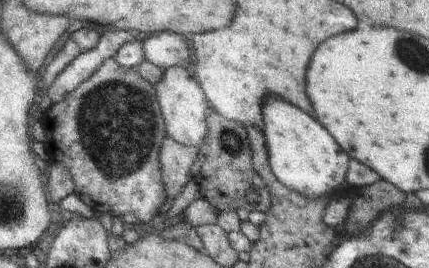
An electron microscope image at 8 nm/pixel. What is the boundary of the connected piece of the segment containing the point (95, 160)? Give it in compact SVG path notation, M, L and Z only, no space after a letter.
M114 58L105 60L94 75L73 88L59 103L46 105L42 124L45 130L43 155L68 169L75 184L74 193L94 212L105 212L112 217L130 212L147 224L156 210L164 206L164 200L168 200L167 194L164 194L160 161L160 150L168 138L165 117L161 112L156 86L144 80L135 68L124 68Z

